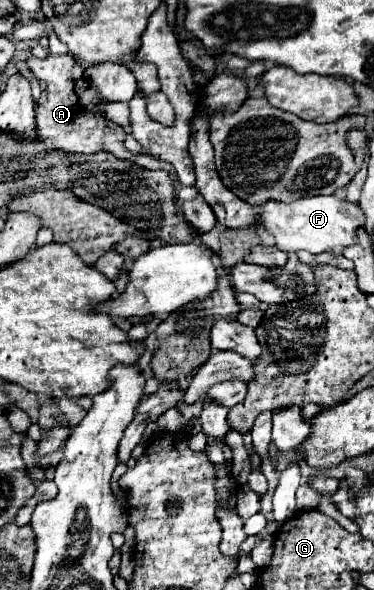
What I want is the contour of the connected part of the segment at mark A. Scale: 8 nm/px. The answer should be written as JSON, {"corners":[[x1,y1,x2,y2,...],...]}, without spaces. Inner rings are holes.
{"corners":[[50,55,48,59,30,57,30,69,38,81,46,83,46,89,42,91,42,97,38,101,38,137,44,139,48,151,62,149,68,153,90,155,100,149,106,149,114,153,116,157,128,159,146,169,166,169,172,175,172,179,178,181,174,175,174,169,168,163,158,163,158,159,150,159,148,155,134,155,124,149,122,145,124,129,118,123,104,119,104,115,96,109,96,101,102,97,96,91,96,87,88,85,88,81,82,75,82,67,76,65,72,55]]}

